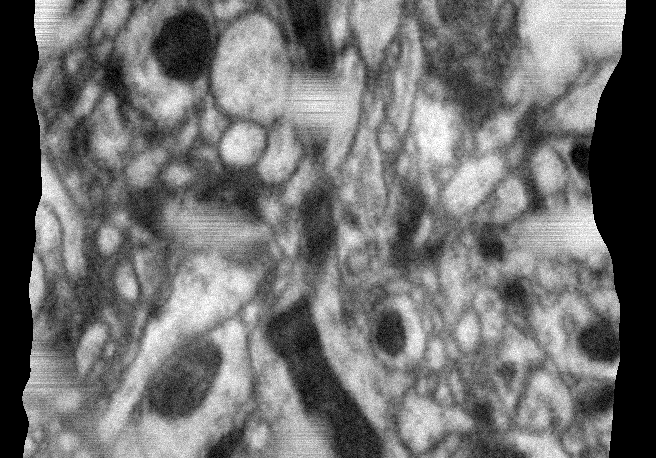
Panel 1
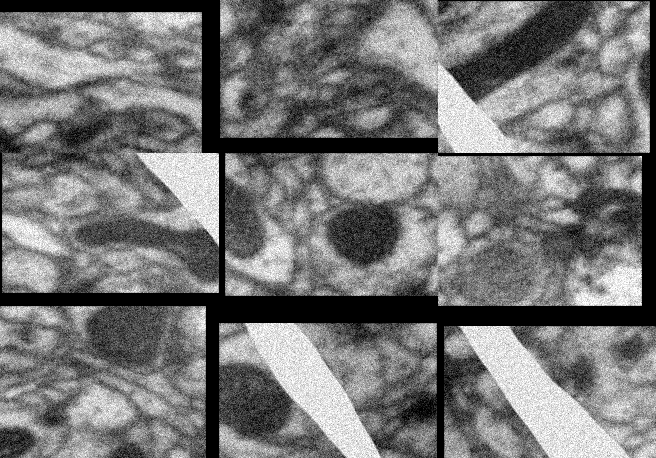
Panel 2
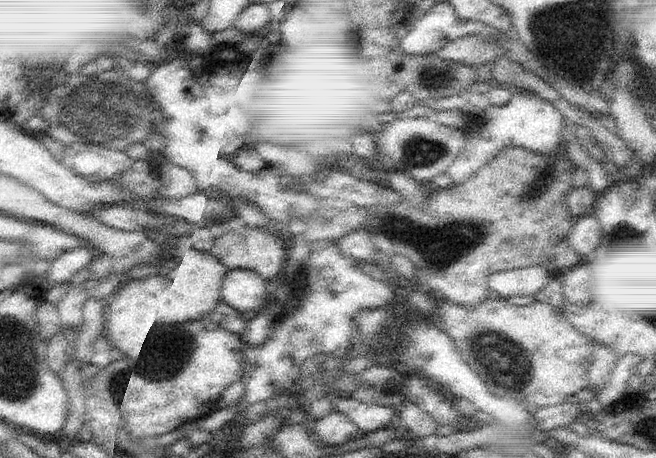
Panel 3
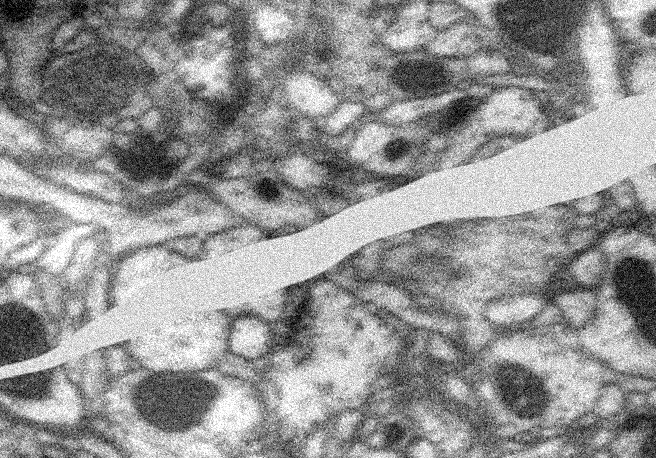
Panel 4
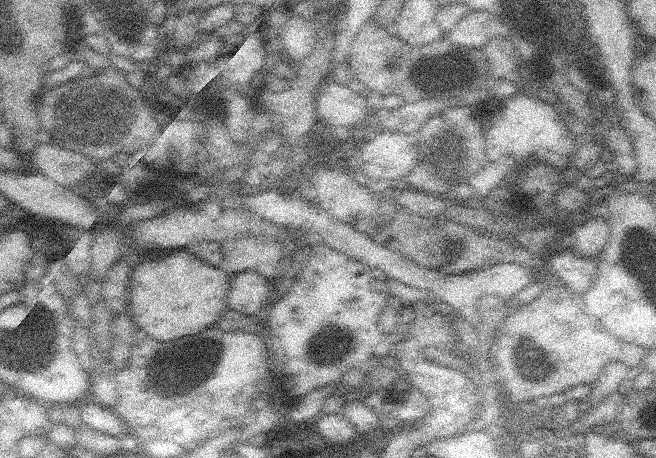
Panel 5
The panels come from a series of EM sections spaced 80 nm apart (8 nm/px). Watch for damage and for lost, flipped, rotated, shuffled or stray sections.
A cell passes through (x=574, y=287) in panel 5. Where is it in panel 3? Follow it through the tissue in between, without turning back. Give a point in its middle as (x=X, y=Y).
(x=579, y=283)

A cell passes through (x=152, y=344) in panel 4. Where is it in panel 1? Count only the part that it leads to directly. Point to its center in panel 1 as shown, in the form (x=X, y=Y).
(x=249, y=73)

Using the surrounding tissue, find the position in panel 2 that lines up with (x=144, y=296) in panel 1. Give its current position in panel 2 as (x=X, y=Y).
(x=397, y=94)

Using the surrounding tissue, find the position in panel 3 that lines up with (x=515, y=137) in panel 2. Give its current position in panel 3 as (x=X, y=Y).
(x=498, y=296)

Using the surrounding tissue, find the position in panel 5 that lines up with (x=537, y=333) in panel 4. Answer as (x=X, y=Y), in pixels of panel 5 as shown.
(x=542, y=301)

